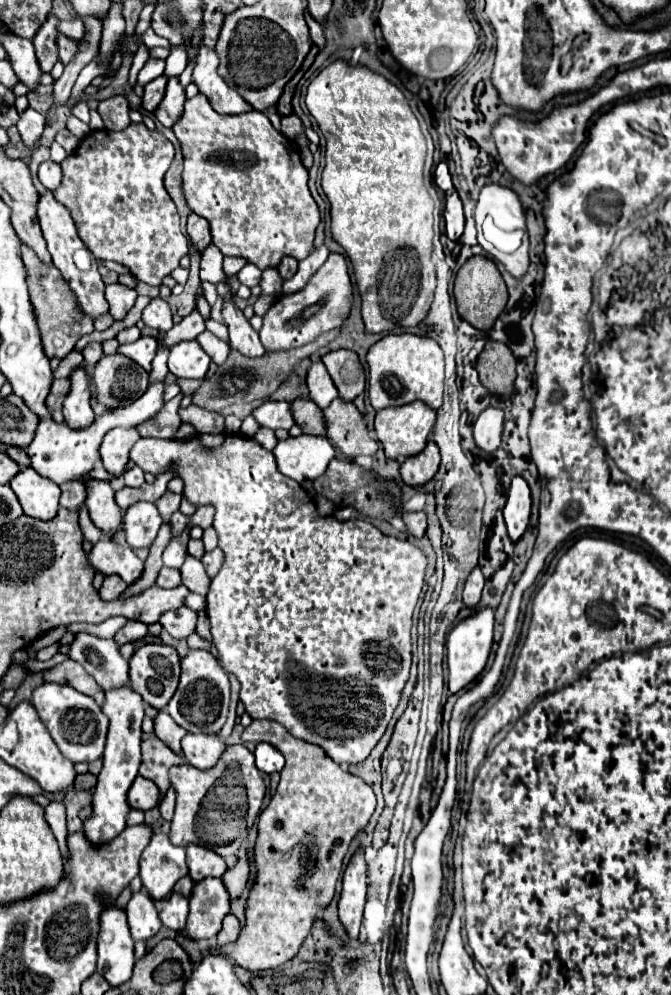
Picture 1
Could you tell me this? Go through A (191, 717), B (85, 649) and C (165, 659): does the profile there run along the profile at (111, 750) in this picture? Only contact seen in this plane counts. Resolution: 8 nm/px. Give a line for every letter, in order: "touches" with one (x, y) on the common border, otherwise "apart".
A: apart
B: touches (116, 687)
C: touches (138, 693)

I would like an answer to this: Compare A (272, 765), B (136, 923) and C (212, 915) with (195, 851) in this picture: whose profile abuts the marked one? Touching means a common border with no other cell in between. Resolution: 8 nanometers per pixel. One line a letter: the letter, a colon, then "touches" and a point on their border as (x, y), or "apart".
A: apart
B: apart
C: touches (207, 877)

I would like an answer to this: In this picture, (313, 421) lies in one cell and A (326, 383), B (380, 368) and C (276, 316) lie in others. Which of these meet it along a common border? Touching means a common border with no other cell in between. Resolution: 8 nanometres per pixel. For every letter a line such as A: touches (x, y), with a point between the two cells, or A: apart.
A: touches (315, 403)
B: apart
C: apart

